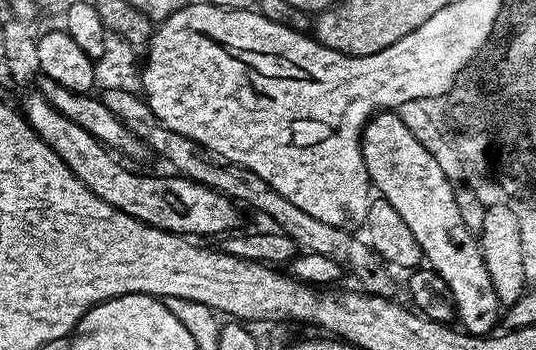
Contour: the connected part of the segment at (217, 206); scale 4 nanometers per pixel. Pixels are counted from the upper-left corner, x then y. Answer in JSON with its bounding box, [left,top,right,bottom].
[21,91,240,239]

